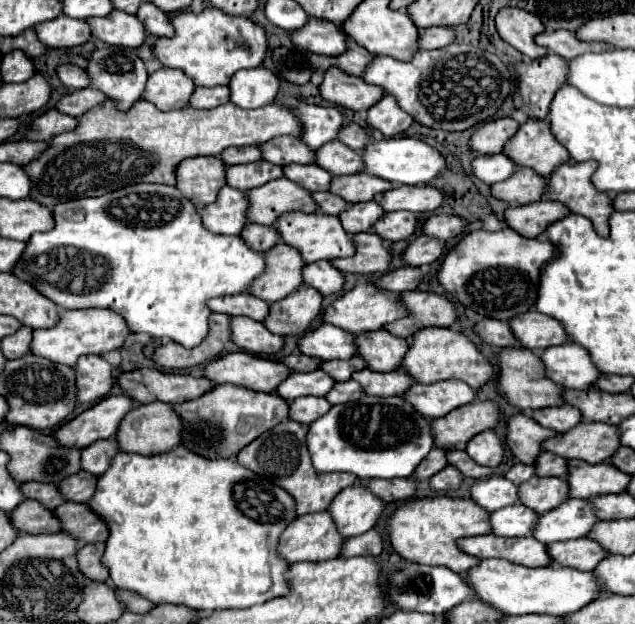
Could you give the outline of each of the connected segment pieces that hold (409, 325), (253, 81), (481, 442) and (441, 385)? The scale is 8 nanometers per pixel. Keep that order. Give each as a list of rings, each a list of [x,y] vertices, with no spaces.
[[[400,292],[398,300],[408,310],[408,314],[392,324],[384,324],[384,330],[394,332],[394,336],[410,338],[416,330],[428,326],[450,326],[456,322],[454,304],[444,296],[432,292]]]
[[[266,68],[240,70],[232,76],[230,102],[240,108],[260,108],[270,104],[278,96],[280,80]]]
[[[480,432],[476,434],[468,444],[466,444],[466,452],[468,456],[478,462],[480,466],[488,466],[488,468],[496,468],[502,462],[502,454],[504,454],[504,444],[502,440],[492,432]]]
[[[442,380],[428,386],[414,382],[402,394],[402,398],[408,400],[408,404],[416,406],[416,412],[420,412],[422,416],[440,418],[454,408],[470,404],[476,398],[476,390],[460,380]]]

